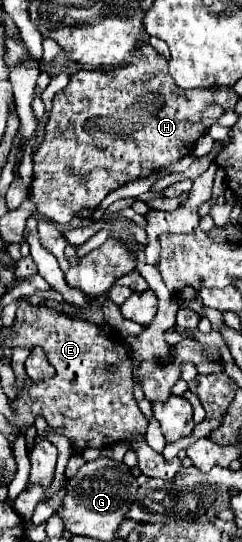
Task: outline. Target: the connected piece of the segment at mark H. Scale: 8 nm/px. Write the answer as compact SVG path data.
M142 43L132 53L128 65L116 69L78 71L72 75L70 85L54 95L44 139L34 153L34 175L28 197L36 203L38 213L56 225L84 219L78 213L98 207L110 191L132 179L148 177L160 167L192 153L198 137L214 125L222 113L224 109L212 101L210 89L200 91L176 87L168 73L166 59L158 55L150 43Z

